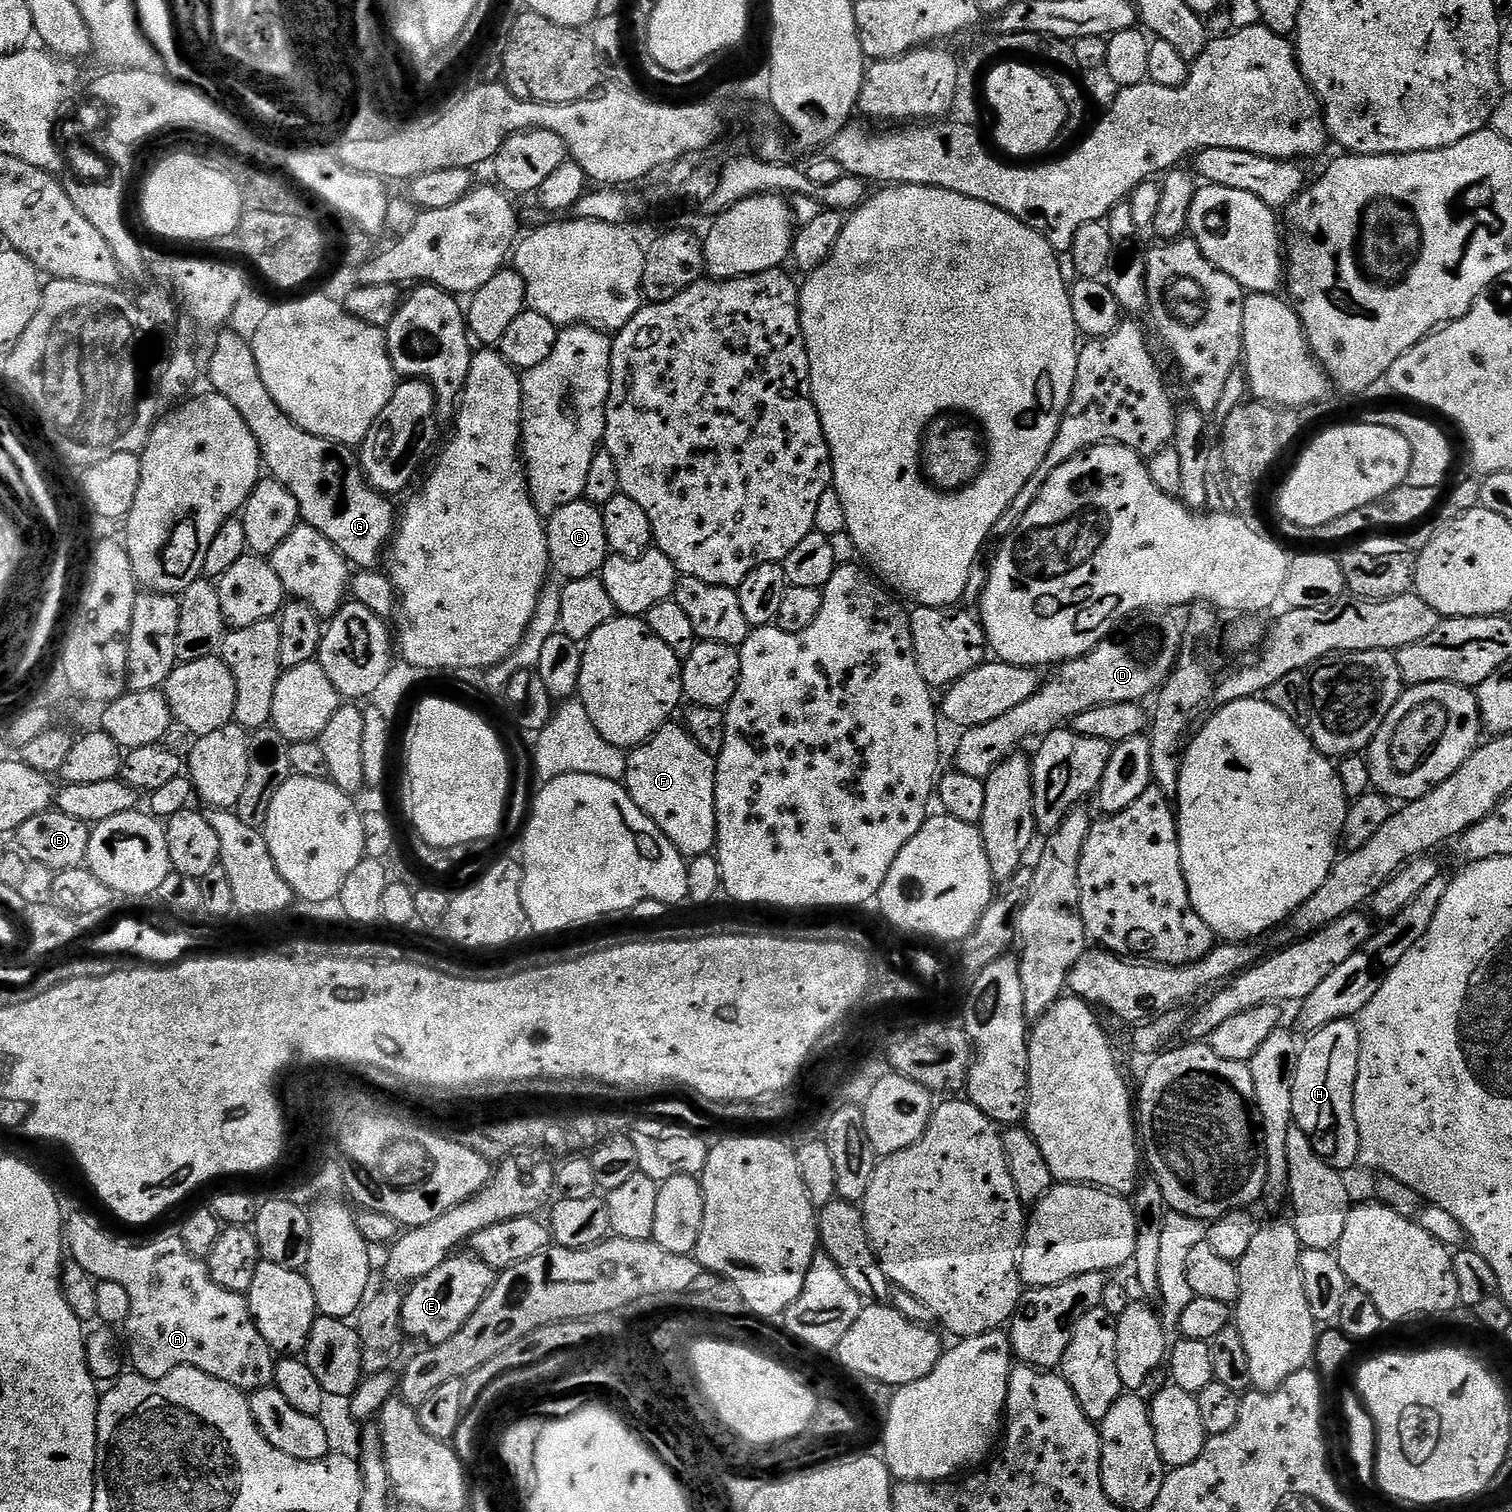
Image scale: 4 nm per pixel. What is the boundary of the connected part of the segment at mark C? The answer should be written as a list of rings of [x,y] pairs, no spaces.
[[[581,498],[562,506],[546,520],[548,533],[548,562],[553,573],[565,581],[595,576],[604,567],[610,555],[606,542],[604,513],[597,505]]]

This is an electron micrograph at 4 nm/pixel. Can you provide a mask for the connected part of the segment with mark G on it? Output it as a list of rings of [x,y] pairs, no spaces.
[[[224,330],[219,333],[216,345],[212,348],[212,357],[208,360],[208,380],[218,395],[224,395],[230,400],[242,419],[254,434],[254,439],[260,447],[260,459],[263,467],[270,471],[271,479],[282,482],[290,494],[294,494],[294,502],[298,502],[301,521],[314,530],[320,531],[334,545],[349,565],[360,570],[372,570],[381,563],[386,549],[392,539],[393,531],[398,523],[397,509],[392,509],[393,501],[382,492],[376,492],[364,479],[360,469],[357,453],[349,445],[339,444],[326,438],[318,438],[306,430],[302,430],[280,409],[270,398],[270,390],[262,382],[258,374],[258,362],[252,353],[252,345],[236,332]]]

